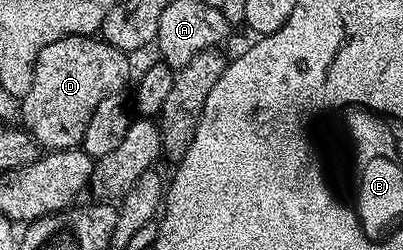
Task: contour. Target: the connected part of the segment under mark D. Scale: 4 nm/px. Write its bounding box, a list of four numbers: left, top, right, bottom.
[19,35,130,149]

